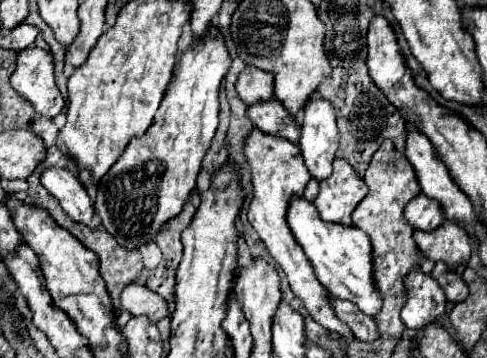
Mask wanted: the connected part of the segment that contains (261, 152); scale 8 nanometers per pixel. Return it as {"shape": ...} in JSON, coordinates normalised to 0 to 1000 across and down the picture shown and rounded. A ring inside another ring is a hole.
{"shape":[[[517,358],[517,369],[501,391],[497,425],[505,436],[505,458],[513,469],[517,525],[522,525],[513,581],[509,581],[509,620],[530,648],[534,670],[542,676],[542,687],[550,693],[554,715],[567,726],[567,737],[587,760],[600,816],[624,844],[637,883],[653,905],[661,905],[669,922],[678,922],[678,927],[690,922],[694,933],[702,933],[706,950],[727,944],[719,916],[706,899],[698,899],[686,883],[686,866],[674,855],[665,799],[645,771],[645,754],[641,754],[628,709],[620,704],[620,687],[604,670],[604,659],[587,626],[587,581],[591,581],[595,553],[604,542],[620,542],[628,508],[637,503],[637,486],[632,486],[632,469],[624,464],[616,413],[608,402],[591,397],[587,385],[567,385],[563,374],[542,374],[538,363]]]}

